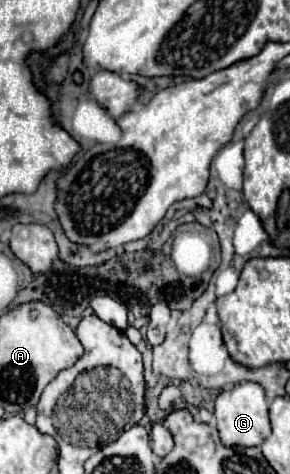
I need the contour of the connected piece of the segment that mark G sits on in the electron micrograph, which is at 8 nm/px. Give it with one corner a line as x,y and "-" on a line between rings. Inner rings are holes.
247,382
243,386
233,386
231,390
221,392
215,400
215,420
221,442
225,446
261,446
263,440
271,434
265,390
255,382

